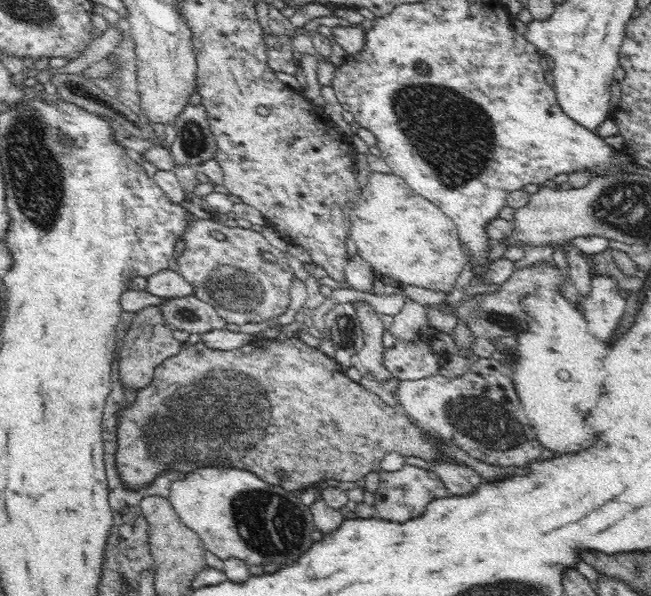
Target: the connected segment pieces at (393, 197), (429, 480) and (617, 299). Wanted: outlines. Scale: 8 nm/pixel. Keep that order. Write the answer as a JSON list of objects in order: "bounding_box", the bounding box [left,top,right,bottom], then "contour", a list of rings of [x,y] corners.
[{"bounding_box":[350,171,466,293],"contour":[[[371,171],[362,192],[358,192],[354,210],[350,212],[350,220],[350,242],[354,242],[358,255],[372,266],[377,276],[392,278],[410,286],[448,293],[464,270],[466,258],[457,236],[456,223],[394,173]]]},{"bounding_box":[374,464,449,522],"contour":[[[407,464],[399,471],[380,470],[378,473],[380,473],[381,482],[377,492],[374,493],[374,510],[380,518],[390,522],[406,522],[410,518],[422,516],[428,502],[432,502],[434,498],[444,498],[444,494],[449,492],[442,480],[436,476],[436,473],[413,465]]]},{"bounding_box":[580,272,629,340],"contour":[[[614,272],[593,276],[590,294],[582,295],[580,300],[590,332],[596,338],[610,340],[612,336],[616,336],[622,320],[627,316],[624,296],[629,294],[618,287]]]}]

